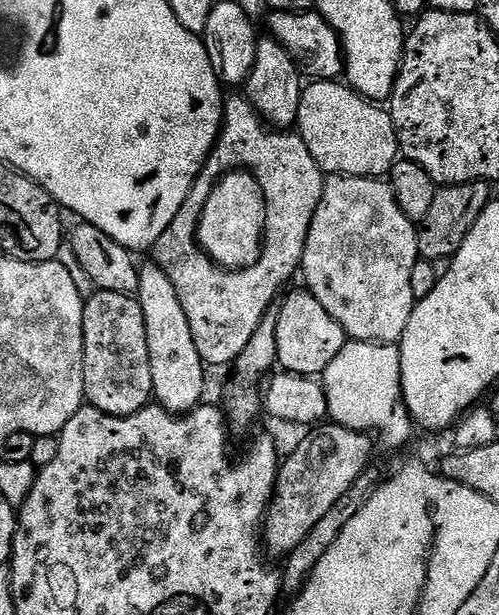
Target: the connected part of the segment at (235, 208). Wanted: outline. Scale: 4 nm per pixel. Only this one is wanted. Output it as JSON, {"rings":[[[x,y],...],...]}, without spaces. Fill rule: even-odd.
{"rings":[[[233,171],[217,182],[197,221],[201,250],[225,269],[241,270],[257,262],[264,241],[265,208],[258,182],[249,171]]]}

